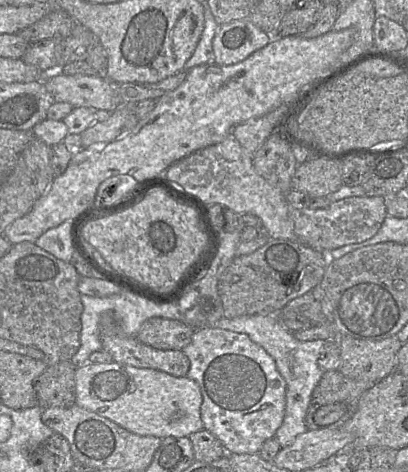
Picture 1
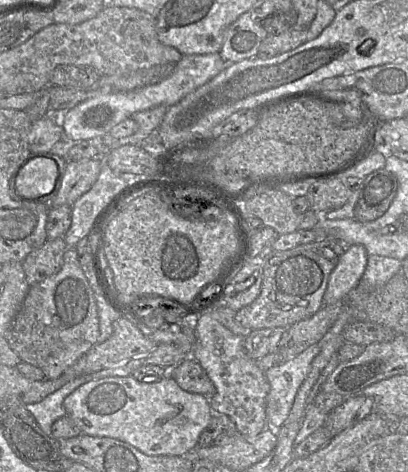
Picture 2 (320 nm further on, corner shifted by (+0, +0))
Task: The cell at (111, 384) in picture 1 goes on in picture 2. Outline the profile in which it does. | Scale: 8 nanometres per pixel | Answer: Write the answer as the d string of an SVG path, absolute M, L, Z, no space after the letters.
M169 375L156 382L141 382L132 376L91 380L65 398L64 409L82 434L121 440L148 456L192 455L198 447L200 435L210 424L214 414L209 397L183 390Z

